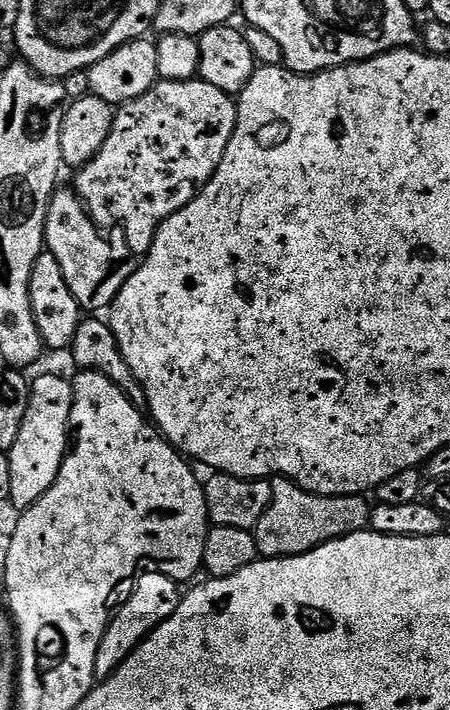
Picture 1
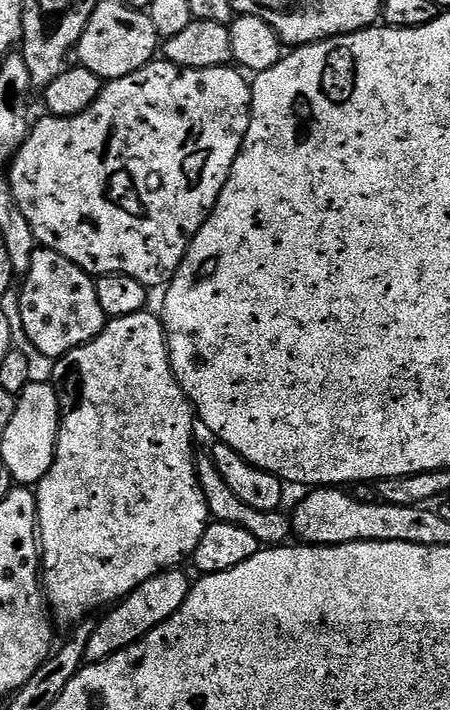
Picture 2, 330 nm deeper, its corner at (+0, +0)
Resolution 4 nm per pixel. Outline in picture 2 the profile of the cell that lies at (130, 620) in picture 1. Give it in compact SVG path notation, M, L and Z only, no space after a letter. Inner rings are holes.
M184 570L159 572L154 578L142 582L142 586L138 586L115 606L109 607L96 620L94 634L90 634L90 642L86 642L85 661L89 664L97 664L108 660L114 654L118 654L118 650L150 634L150 630L154 630L159 624L165 624L179 610L182 602L186 602L189 587L190 579L188 580Z

